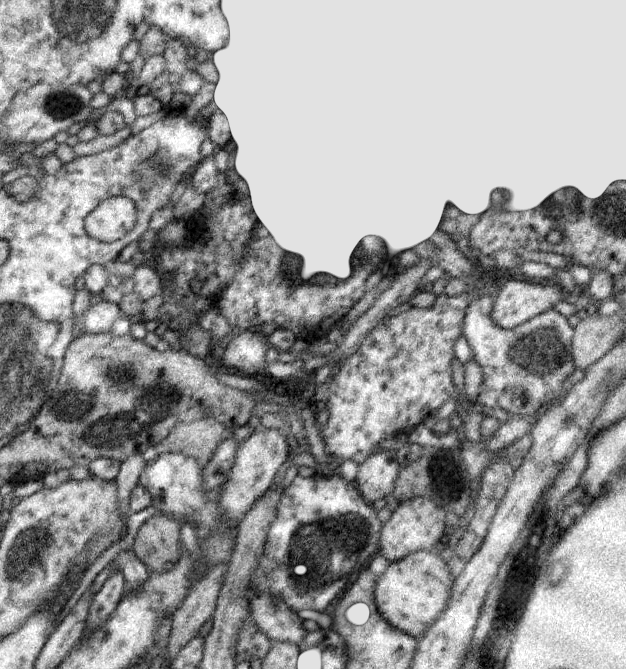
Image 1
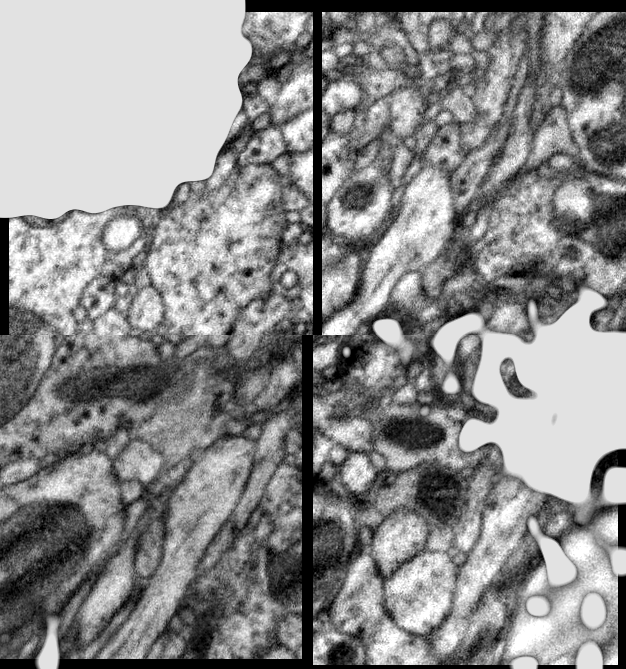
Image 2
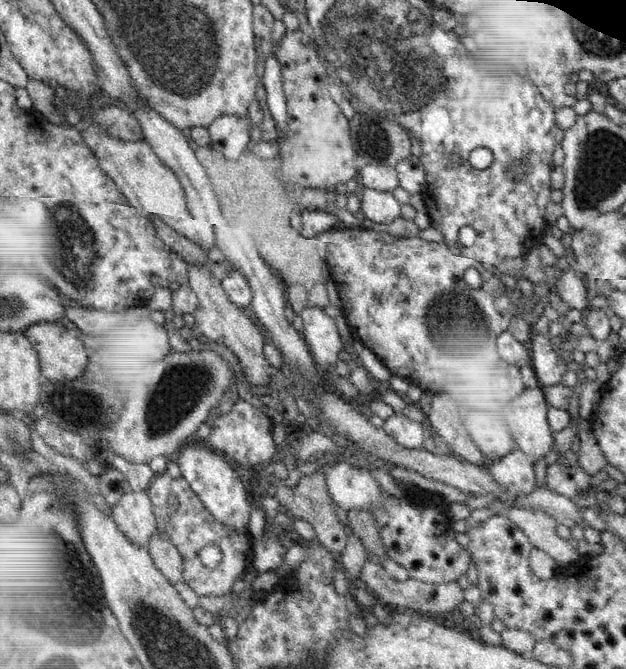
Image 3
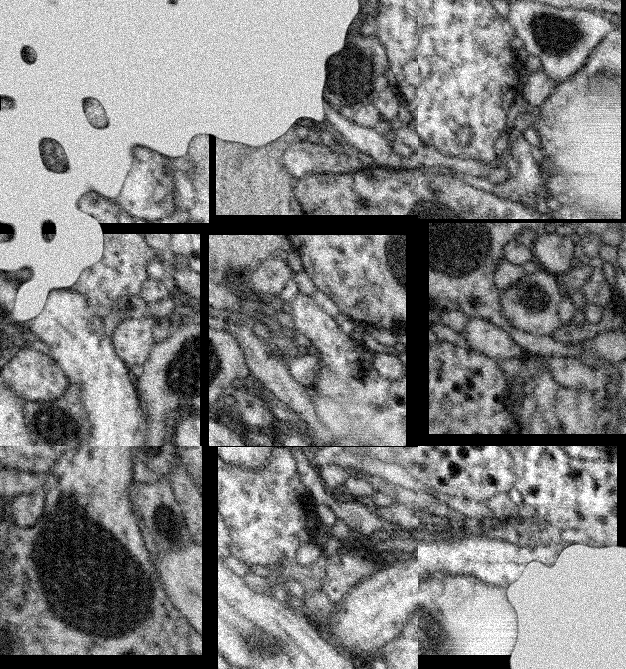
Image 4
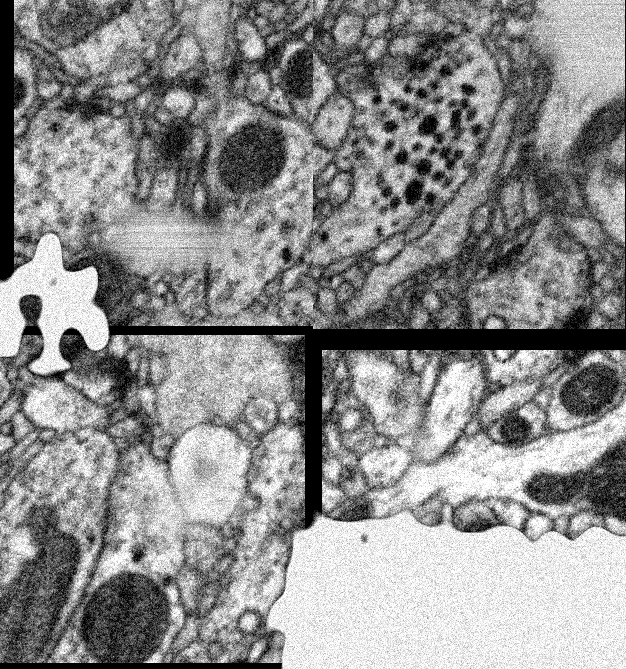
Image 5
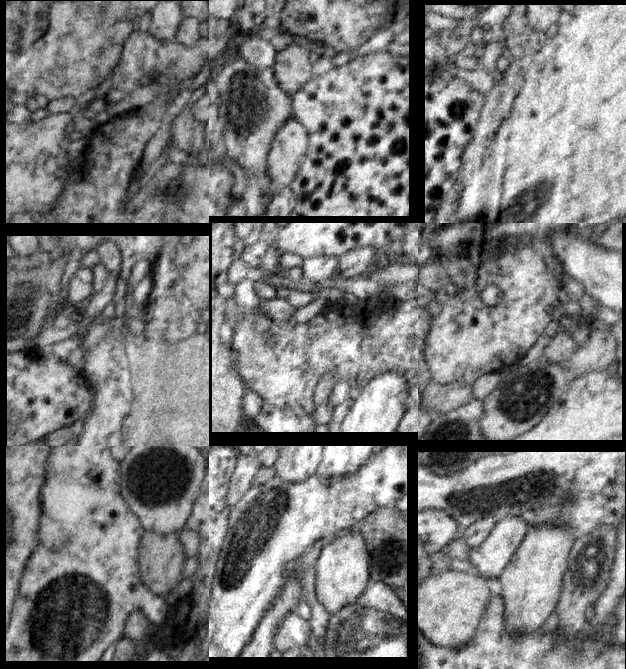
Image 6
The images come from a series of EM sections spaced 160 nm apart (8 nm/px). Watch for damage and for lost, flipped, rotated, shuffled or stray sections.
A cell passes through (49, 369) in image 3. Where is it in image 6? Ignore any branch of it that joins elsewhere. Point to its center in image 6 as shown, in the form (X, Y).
(343, 571)

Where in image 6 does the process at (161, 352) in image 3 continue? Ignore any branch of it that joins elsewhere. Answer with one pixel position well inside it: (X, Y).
(300, 462)

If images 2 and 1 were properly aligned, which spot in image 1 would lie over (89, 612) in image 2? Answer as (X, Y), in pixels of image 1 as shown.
(100, 623)

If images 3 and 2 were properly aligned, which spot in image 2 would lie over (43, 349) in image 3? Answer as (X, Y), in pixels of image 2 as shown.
(398, 568)

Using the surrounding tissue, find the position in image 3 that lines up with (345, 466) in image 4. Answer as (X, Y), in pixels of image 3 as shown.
(306, 511)

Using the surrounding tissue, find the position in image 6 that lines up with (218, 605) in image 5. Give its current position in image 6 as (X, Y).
(163, 609)

